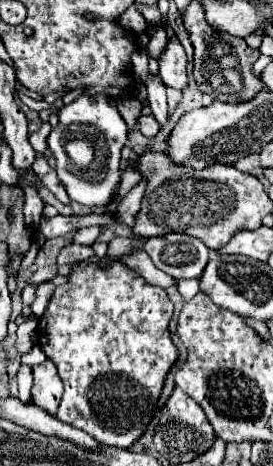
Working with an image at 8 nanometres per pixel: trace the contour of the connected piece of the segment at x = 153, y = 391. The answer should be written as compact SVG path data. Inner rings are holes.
M122 262L74 264L68 282L54 290L54 296L36 328L40 348L56 364L64 382L64 396L56 414L58 420L92 434L104 446L130 448L146 432L158 408L166 376L180 356L168 330L172 312L174 306L166 290L148 284Z

